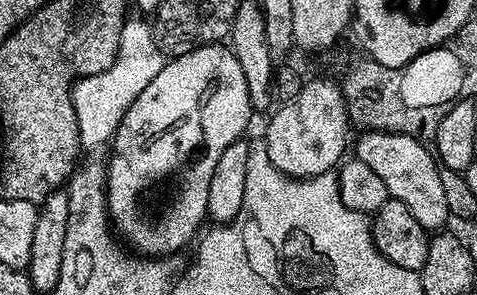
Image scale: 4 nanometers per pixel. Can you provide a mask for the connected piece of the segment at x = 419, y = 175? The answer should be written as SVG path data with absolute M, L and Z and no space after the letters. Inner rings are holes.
M364 131L359 141L354 141L354 159L365 162L385 182L388 197L397 202L405 202L421 222L421 226L428 230L439 230L449 220L451 211L449 201L445 199L445 186L441 186L441 168L433 155L432 149L422 139L403 135L400 132ZM355 148L355 152L354 152Z

